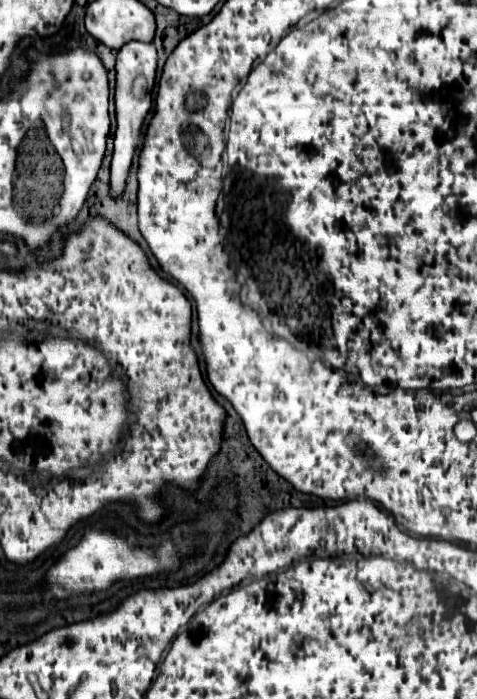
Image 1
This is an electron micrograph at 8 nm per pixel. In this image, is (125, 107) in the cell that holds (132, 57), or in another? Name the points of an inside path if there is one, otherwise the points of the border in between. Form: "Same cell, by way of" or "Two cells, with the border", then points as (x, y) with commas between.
Same cell, by way of (128, 82)

